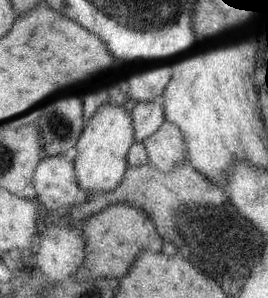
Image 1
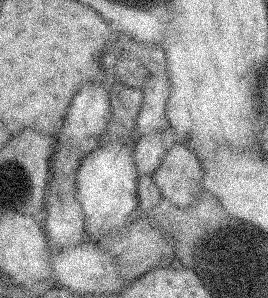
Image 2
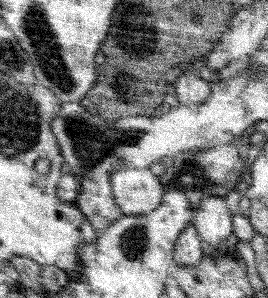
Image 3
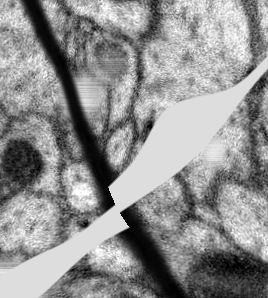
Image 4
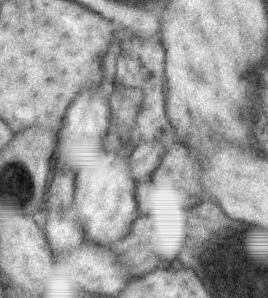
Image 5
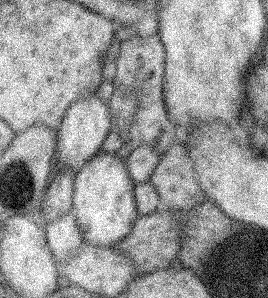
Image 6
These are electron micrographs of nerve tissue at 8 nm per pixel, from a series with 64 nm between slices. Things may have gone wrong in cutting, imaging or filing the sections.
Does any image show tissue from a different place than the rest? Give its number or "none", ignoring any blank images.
3

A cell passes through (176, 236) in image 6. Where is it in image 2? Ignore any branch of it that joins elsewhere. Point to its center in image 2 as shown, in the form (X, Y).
(142, 245)

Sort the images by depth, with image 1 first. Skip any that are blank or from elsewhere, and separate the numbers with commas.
1, 4, 2, 5, 6

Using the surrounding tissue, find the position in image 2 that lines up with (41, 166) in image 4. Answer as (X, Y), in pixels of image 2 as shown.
(25, 185)

